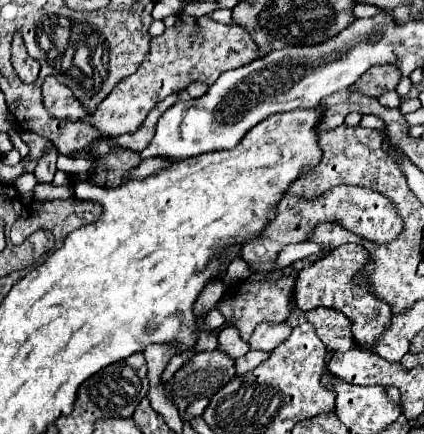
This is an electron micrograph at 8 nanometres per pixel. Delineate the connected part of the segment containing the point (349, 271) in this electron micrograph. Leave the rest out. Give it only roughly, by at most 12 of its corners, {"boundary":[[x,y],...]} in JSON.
{"boundary":[[341,245],[299,271],[295,305],[337,309],[357,343],[377,341],[387,305],[355,285],[371,255]]}

